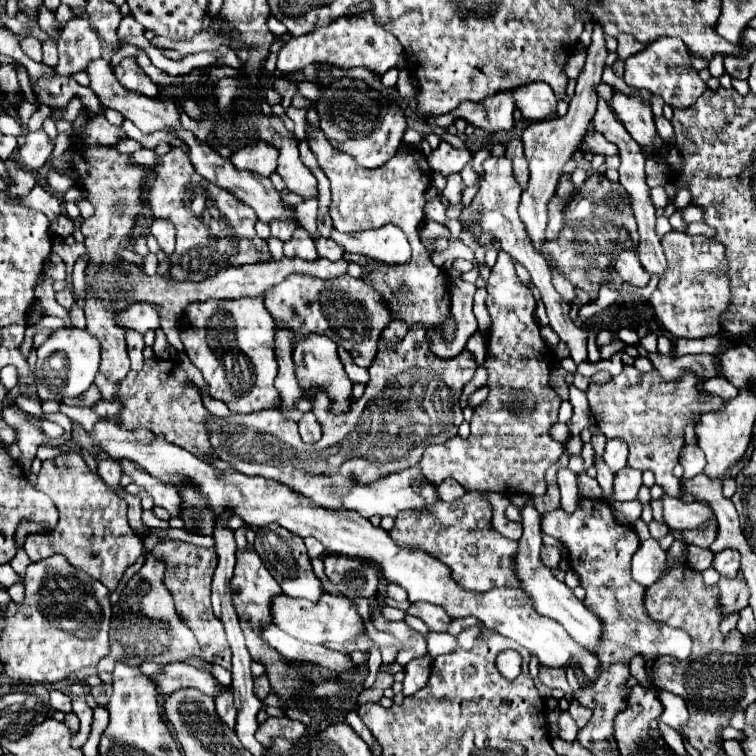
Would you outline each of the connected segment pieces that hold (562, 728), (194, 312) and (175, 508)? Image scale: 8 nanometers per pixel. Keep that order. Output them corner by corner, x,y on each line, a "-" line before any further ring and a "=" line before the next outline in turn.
561,710
561,716
559,716
559,738
567,742
573,742
577,738
577,724
567,710
=
263,298
191,302
183,312
179,334
185,354
209,384
211,398
225,402
237,414
277,408
281,396
275,388
275,322
265,310
=
121,462
121,468
123,468
125,474
129,474
129,476
133,478
133,482
135,482
137,486
145,488
145,490
153,496
155,506
165,508
173,518
175,518
175,516
181,516
183,506
181,506
181,494
179,494
177,488
165,486
165,484
159,482
157,478
153,478
153,476
149,476
149,474
141,472
141,470
137,470
137,466
135,466
133,462

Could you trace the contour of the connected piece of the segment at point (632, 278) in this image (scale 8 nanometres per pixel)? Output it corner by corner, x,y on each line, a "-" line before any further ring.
623,250
615,258
615,272
631,286
643,288
649,284
649,274
645,274
645,268
637,262
637,254
633,250

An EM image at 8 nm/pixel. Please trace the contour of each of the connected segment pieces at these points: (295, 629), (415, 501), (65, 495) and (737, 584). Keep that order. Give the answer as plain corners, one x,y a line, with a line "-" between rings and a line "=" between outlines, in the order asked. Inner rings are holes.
285,594
273,598
271,604
273,622
277,628
287,632
289,636
309,642
309,644
345,644
345,642
357,642
357,638
367,632
365,622
357,612
357,606
351,598
345,596
331,596
323,594
317,604
303,600
303,598
289,598
=
413,466
409,470
401,470
401,472
393,472
387,474
383,478
377,478
371,484
355,484
345,496
343,496
343,506
347,510
357,510
359,514
363,514
363,518
371,518
371,516
397,516
403,510
421,510
425,508
425,500
413,490
413,480
419,480
423,474
419,470
419,466
=
67,452
57,458
45,460
41,474
37,476
35,488
45,492
59,510
59,524
49,534
31,534
25,540
25,552
29,558
41,560
53,554
65,556
75,568
85,570
115,592
125,570
141,556
143,540
133,534
127,524
127,502
119,498
99,474
91,472
81,454
=
721,578
719,582
719,598
721,598
721,616
731,616
743,610
749,602
749,588
743,580
727,580

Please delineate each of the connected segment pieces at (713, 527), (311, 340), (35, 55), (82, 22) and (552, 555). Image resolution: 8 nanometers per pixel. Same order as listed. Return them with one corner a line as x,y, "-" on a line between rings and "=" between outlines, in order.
709,522
705,530
683,530
683,542
695,544
699,548
709,548
717,538
717,522
=
311,334
307,340
297,342
293,358
297,362
297,378
301,378
301,386
305,386
305,396
317,388
319,392
327,394
331,398
329,404
329,414
345,414
349,412
351,406
351,390
353,390
353,382
347,378
343,364
339,360
337,354
337,344
331,342
327,336
319,336
319,334
=
27,38
27,40
23,40
23,42
21,42
21,48
23,48
23,52
25,52
31,60
41,62
41,42
39,42
37,38
=
73,18
63,26
59,46
59,62
53,68
59,76
71,76
75,72
85,70
85,66
101,58
101,40
93,26
89,26
87,18
=
543,546
541,548
541,560
545,562
545,566
549,566
549,568
555,570
559,566
561,558
563,558
561,548
557,548
557,546

